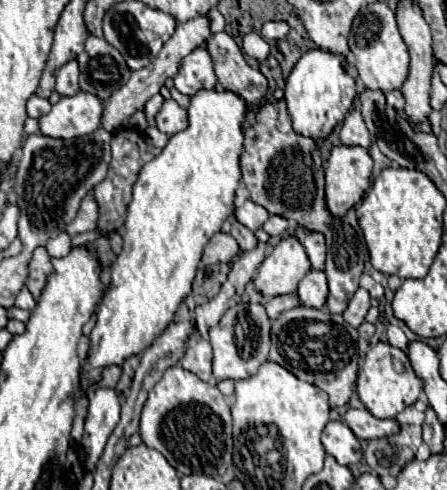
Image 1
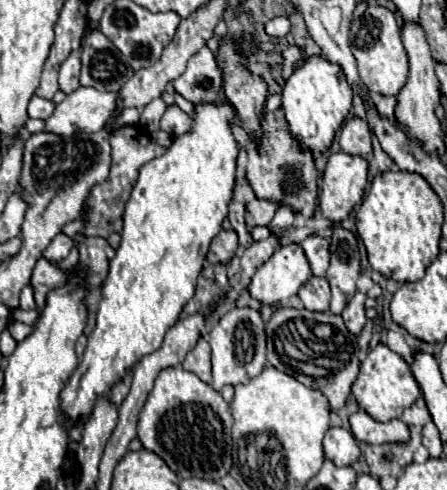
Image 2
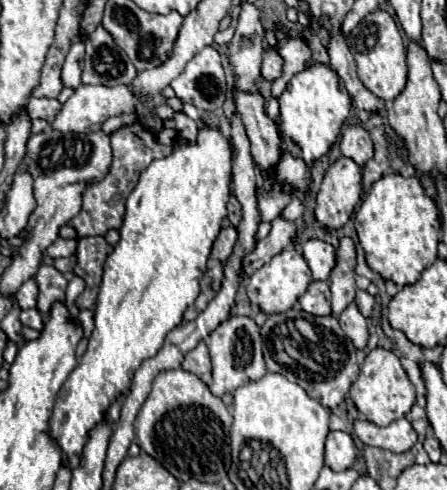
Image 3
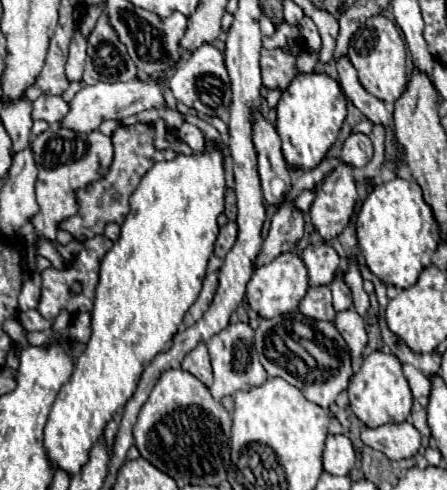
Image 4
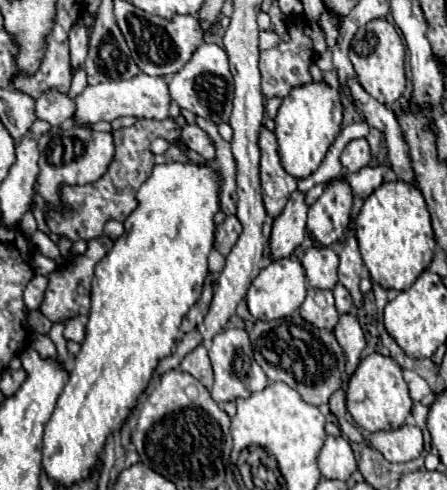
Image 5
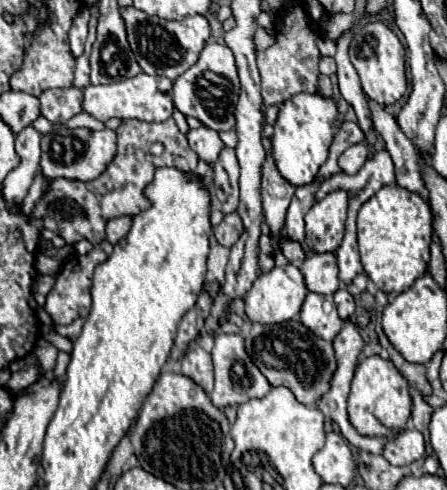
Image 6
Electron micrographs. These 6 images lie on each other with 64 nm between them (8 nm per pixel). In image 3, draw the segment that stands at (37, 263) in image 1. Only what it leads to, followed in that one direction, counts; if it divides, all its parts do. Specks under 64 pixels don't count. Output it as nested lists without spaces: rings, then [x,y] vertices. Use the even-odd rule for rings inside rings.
[[[40,264],[34,280],[38,284],[38,312],[48,316],[50,306],[54,300],[64,300],[64,290],[74,274],[62,274],[54,266]]]

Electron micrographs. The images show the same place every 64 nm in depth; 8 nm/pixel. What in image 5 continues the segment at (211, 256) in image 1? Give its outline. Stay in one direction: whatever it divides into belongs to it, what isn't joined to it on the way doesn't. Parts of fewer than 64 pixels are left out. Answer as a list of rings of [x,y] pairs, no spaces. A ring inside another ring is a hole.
[[[228,216],[228,218],[218,226],[218,230],[216,230],[214,248],[216,248],[222,256],[226,256],[226,254],[232,250],[232,246],[236,244],[240,232],[242,232],[242,228],[240,228],[238,218],[236,218],[236,216]]]

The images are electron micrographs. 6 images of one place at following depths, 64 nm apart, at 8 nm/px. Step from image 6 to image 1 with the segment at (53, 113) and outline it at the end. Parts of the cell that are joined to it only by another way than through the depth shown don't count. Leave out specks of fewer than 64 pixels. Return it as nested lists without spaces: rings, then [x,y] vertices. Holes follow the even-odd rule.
[[[36,94],[28,100],[28,106],[26,106],[26,110],[28,110],[28,116],[30,116],[30,118],[40,118],[42,114],[48,114],[48,108],[52,108],[52,106],[50,106],[50,102],[48,102],[46,98],[36,96]]]

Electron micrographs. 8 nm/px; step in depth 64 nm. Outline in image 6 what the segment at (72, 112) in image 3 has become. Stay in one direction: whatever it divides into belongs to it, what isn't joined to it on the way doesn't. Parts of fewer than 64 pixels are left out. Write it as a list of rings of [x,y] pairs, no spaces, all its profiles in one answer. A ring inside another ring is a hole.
[[[140,72],[134,78],[116,82],[116,84],[100,84],[100,86],[86,86],[82,92],[82,110],[96,120],[110,120],[110,118],[136,118],[146,122],[164,122],[172,116],[174,104],[172,104],[172,80],[164,76],[148,76],[146,72]]]

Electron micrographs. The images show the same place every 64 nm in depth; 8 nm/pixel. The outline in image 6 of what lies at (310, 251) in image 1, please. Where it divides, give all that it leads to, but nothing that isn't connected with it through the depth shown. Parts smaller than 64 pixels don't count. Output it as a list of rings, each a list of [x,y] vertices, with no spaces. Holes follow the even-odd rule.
[[[334,252],[310,254],[298,266],[306,278],[306,286],[310,292],[332,296],[340,288],[338,264],[336,264]]]

